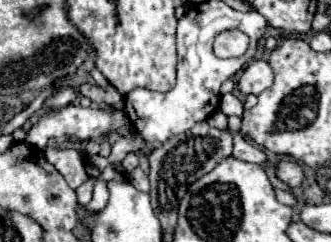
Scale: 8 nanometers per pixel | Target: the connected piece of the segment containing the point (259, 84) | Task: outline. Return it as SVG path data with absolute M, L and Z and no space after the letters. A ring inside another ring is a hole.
M254 60L248 64L238 80L238 88L242 94L260 94L272 84L272 68L266 60Z

